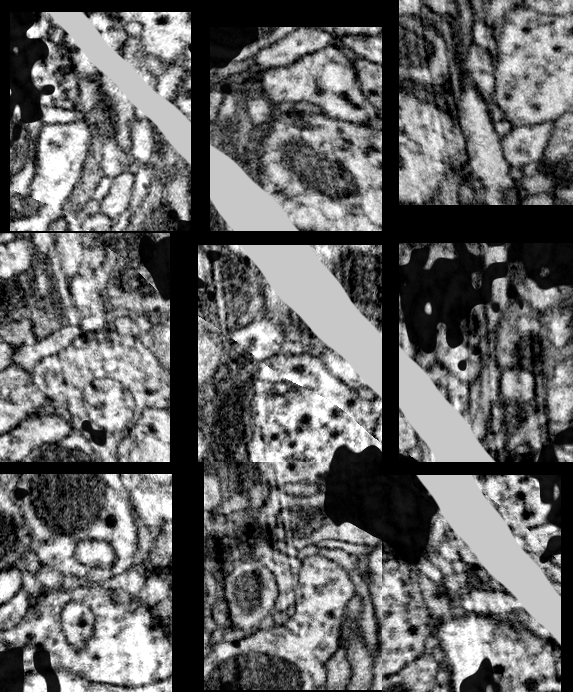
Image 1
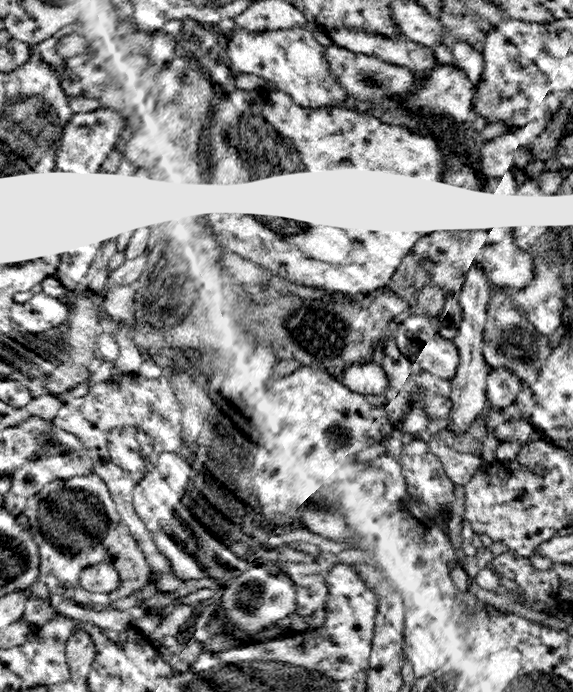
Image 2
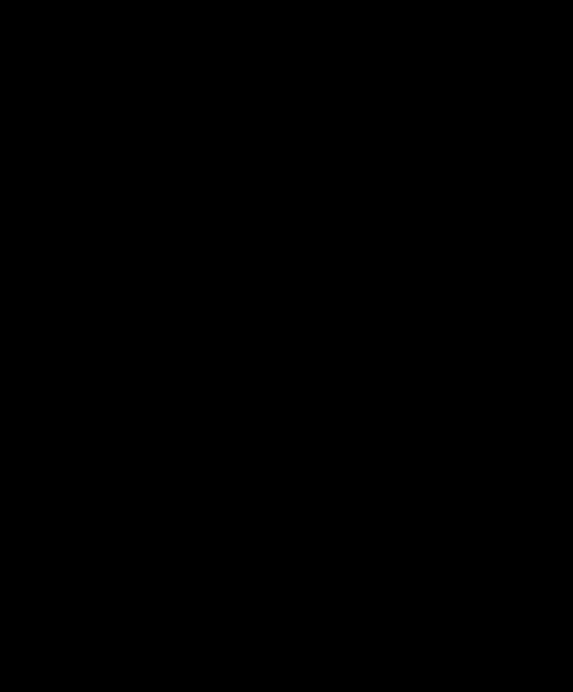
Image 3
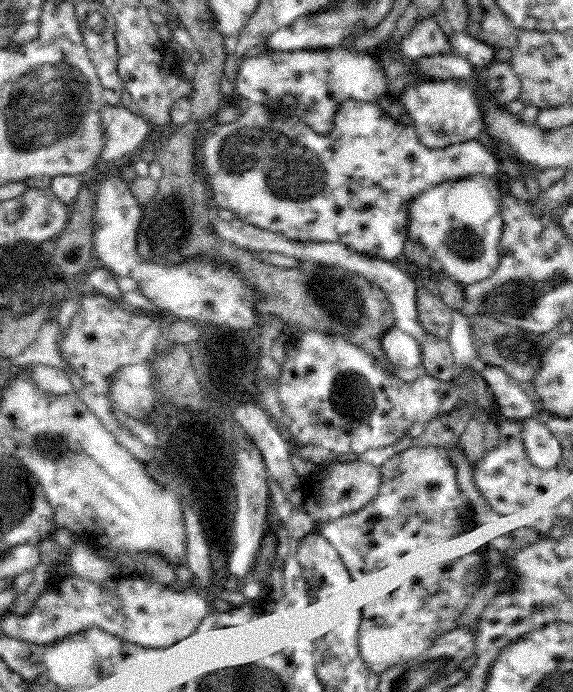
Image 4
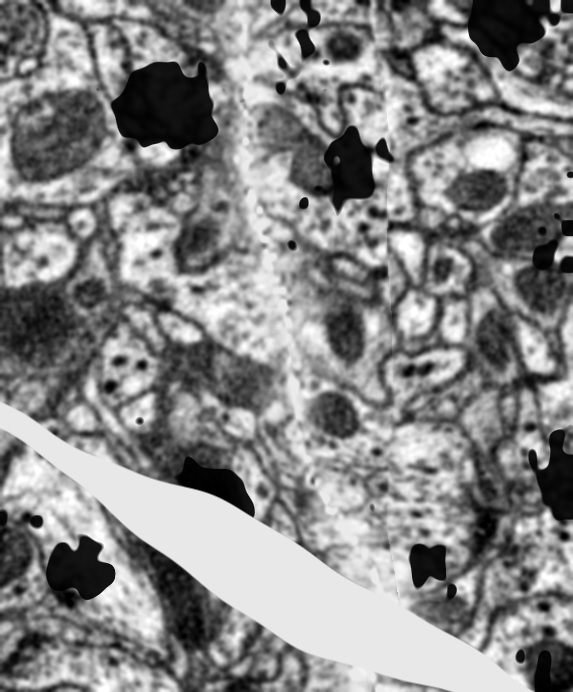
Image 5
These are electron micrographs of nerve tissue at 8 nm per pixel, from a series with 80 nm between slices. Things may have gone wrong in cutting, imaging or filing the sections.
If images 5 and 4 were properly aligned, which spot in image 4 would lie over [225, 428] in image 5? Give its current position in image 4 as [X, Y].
[220, 405]

